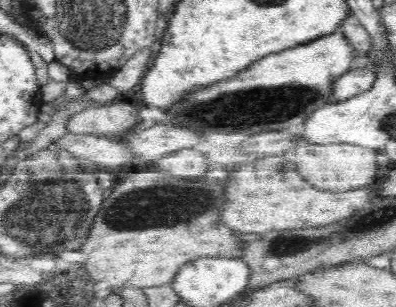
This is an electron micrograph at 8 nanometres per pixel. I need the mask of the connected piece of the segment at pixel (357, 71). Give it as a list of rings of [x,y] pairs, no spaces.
[[[353,67],[347,74],[343,74],[338,82],[335,82],[336,101],[349,100],[362,92],[371,90],[378,73],[373,67]]]

